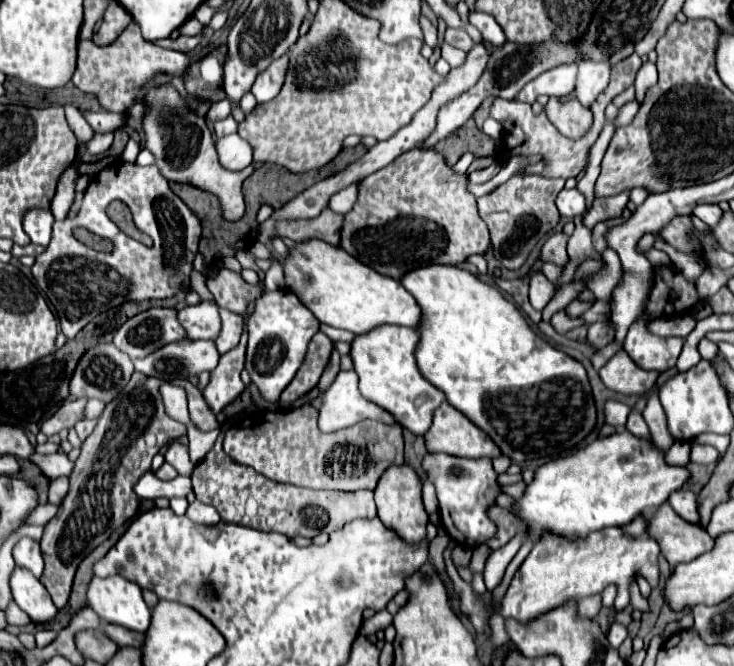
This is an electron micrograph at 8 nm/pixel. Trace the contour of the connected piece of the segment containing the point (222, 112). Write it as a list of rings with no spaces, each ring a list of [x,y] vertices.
[[[225,98],[225,100],[219,100],[219,102],[215,102],[211,108],[209,108],[209,118],[215,122],[215,120],[221,120],[221,118],[225,118],[225,116],[229,116],[231,114],[231,104],[229,104],[229,100]]]

